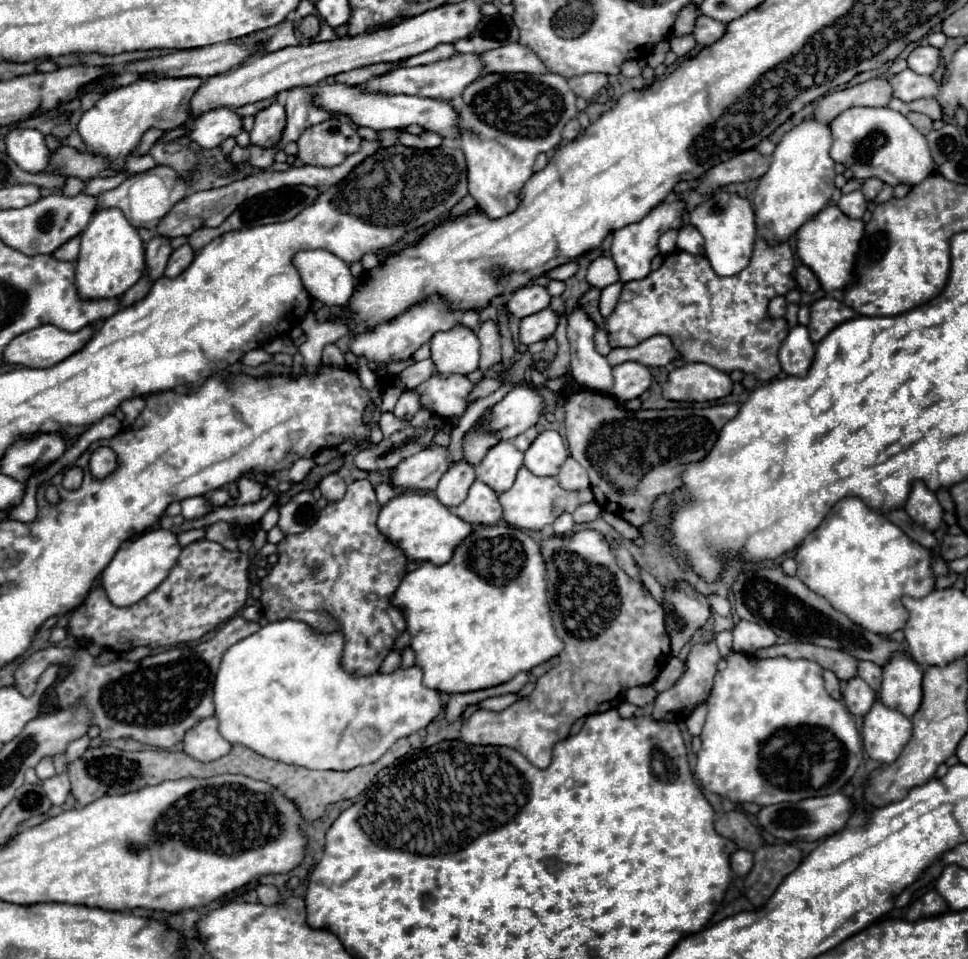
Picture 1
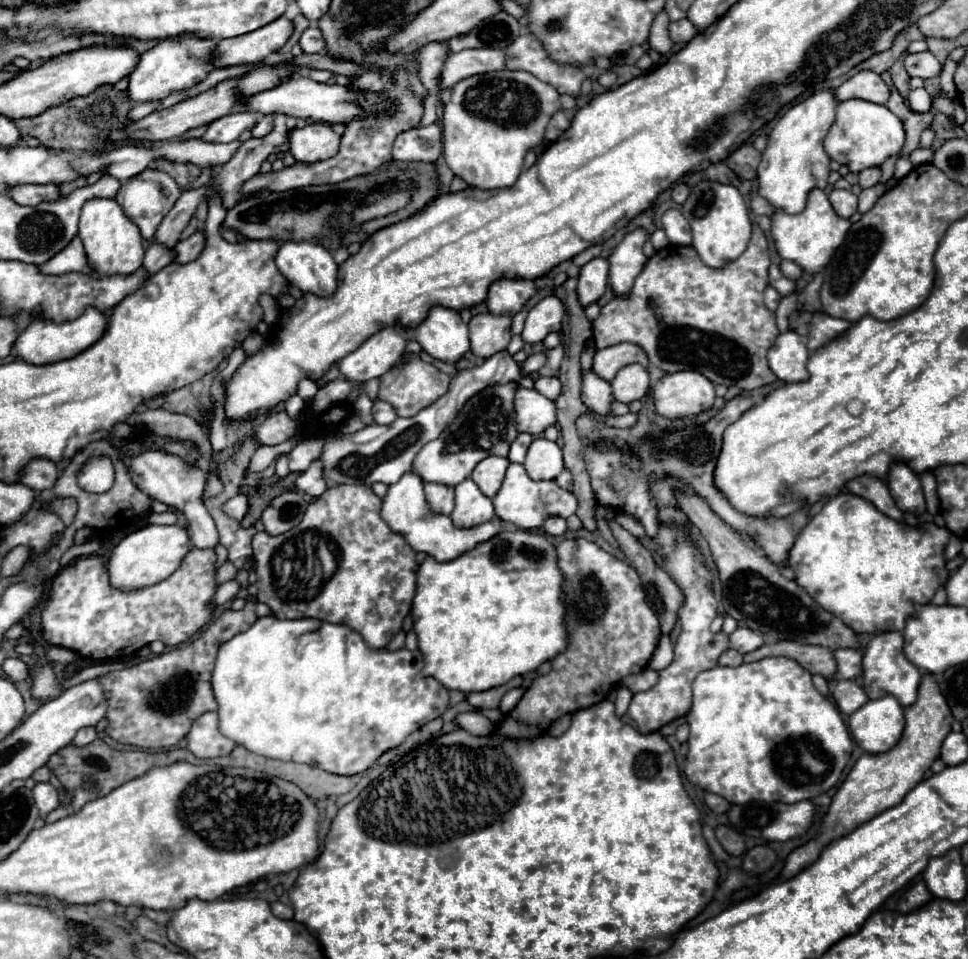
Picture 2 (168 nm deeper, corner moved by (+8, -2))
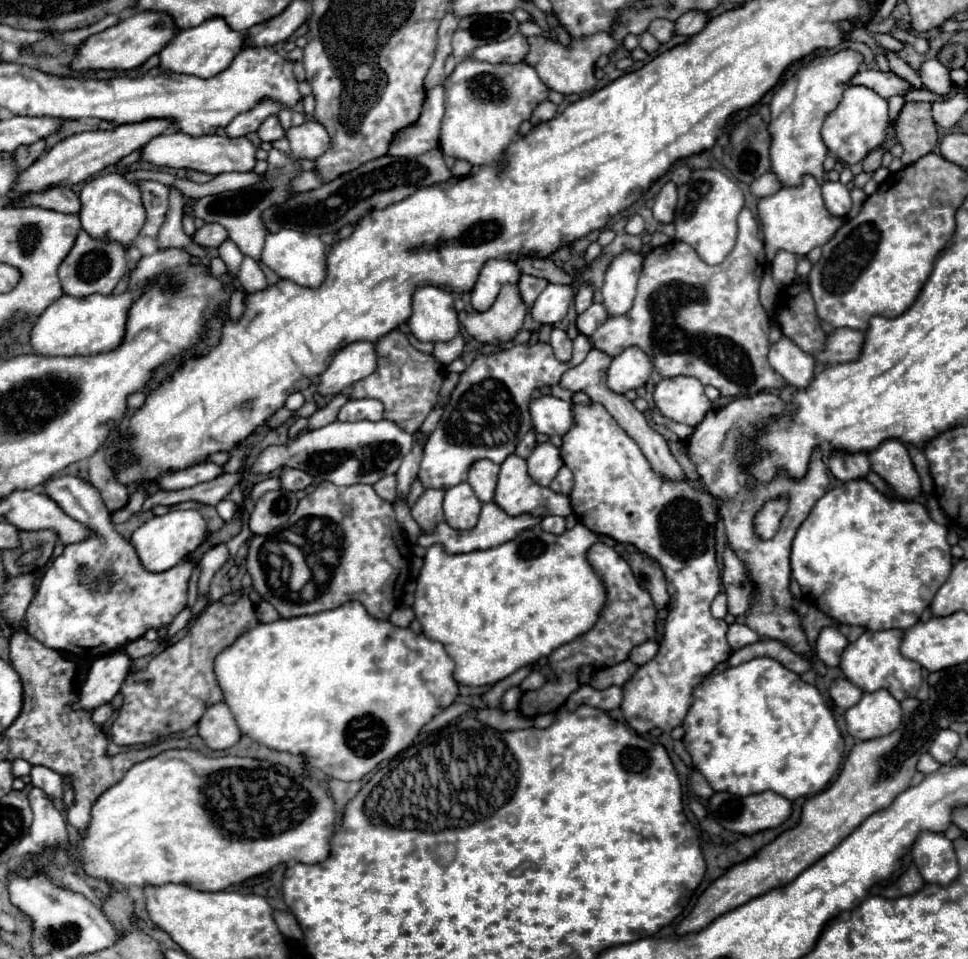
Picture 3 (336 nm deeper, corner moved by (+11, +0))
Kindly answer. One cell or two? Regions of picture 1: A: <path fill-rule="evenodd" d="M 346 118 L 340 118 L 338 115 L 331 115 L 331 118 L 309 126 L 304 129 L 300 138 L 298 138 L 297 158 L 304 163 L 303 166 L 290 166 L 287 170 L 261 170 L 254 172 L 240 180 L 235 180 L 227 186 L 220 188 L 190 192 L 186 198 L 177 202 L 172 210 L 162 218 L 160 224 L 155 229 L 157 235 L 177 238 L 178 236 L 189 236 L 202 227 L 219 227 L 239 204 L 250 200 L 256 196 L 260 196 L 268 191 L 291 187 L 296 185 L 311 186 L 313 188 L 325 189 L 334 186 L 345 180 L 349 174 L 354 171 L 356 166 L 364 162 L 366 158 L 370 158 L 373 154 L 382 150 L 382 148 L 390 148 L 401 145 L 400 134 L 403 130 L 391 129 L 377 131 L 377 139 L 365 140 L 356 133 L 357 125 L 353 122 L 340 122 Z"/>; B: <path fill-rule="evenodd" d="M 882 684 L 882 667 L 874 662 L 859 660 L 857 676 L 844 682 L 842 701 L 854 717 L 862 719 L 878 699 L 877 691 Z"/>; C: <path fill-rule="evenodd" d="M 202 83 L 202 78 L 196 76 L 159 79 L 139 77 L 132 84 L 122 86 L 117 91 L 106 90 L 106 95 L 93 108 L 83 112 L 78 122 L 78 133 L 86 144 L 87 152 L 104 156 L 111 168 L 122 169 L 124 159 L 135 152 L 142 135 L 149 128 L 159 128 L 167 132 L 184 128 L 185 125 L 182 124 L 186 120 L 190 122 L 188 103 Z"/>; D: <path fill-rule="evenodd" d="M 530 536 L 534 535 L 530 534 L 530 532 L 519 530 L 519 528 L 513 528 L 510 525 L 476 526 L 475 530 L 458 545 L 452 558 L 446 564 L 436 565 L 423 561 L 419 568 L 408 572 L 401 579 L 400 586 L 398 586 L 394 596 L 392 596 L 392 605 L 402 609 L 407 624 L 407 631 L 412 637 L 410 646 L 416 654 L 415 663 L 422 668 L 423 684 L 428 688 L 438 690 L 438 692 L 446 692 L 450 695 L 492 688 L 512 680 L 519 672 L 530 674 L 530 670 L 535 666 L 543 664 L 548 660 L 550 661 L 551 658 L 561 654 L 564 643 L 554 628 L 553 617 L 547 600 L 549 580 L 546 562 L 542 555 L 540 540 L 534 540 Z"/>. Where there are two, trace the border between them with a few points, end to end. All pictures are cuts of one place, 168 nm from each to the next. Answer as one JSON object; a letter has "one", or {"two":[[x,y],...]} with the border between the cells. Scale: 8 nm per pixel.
{"A":{"two":[[363,139],[359,143],[358,149],[335,165],[316,166],[304,164]]},"B":{"two":[[857,676],[867,683],[877,690]]},"C":"one","D":"one"}

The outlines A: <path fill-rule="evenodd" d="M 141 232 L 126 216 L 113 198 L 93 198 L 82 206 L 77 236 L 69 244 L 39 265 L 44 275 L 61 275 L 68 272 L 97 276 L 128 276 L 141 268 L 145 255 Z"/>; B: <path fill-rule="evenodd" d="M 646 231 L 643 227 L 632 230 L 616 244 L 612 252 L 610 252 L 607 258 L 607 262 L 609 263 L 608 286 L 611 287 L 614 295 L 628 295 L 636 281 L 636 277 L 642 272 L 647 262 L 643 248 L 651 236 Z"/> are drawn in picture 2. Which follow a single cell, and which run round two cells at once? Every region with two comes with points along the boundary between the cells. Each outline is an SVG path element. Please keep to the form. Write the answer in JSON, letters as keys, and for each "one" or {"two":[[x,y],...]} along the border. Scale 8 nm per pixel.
{"A":{"two":[[77,235],[83,246],[87,265],[92,273]]},"B":"one"}

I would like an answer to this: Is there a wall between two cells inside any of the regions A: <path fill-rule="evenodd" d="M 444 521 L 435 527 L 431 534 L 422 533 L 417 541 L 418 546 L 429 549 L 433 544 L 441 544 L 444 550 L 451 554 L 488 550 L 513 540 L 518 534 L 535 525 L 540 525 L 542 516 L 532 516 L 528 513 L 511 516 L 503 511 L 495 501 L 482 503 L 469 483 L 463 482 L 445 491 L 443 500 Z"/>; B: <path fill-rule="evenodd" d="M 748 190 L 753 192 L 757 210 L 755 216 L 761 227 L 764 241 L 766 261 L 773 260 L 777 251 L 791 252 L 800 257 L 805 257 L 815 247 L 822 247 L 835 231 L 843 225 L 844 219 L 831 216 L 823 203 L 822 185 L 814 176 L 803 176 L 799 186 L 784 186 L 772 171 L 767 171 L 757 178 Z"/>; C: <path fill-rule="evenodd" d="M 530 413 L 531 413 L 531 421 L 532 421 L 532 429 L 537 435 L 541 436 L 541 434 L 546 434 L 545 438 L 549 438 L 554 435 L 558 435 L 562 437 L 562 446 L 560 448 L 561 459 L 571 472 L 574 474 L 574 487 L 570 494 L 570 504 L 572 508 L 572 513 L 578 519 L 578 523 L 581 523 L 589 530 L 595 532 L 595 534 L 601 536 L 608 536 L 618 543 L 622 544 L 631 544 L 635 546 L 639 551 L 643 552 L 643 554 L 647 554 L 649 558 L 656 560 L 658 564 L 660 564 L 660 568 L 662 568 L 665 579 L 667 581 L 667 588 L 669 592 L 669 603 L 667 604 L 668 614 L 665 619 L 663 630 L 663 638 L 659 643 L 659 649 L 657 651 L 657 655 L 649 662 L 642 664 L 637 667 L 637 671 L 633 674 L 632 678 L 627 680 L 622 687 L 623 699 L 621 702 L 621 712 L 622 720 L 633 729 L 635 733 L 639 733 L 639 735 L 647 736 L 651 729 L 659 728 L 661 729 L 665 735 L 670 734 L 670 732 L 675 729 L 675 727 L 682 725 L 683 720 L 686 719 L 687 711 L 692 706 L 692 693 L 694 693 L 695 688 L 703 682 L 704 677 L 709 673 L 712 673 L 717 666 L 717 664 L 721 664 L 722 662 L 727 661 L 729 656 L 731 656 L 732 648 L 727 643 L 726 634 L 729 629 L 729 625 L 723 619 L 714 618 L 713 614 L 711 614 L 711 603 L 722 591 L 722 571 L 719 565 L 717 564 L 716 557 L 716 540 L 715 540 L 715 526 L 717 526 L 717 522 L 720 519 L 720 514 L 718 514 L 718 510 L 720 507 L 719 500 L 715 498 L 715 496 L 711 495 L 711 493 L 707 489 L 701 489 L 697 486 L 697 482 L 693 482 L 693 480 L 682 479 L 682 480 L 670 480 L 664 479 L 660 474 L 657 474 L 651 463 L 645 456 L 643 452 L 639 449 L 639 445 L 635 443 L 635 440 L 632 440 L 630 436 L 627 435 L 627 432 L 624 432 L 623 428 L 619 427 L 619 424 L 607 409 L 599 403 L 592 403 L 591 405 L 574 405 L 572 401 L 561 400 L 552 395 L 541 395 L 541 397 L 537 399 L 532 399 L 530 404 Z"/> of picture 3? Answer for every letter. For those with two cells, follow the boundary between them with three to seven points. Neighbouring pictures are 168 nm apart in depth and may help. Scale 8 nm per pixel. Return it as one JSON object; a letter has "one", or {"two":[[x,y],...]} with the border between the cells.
{"A":{"two":[[483,503],[477,521],[472,527],[464,530],[458,529],[444,521]]},"B":{"two":[[782,187],[773,193],[755,200]]},"C":{"two":[[574,405],[574,423],[561,436]]}}

